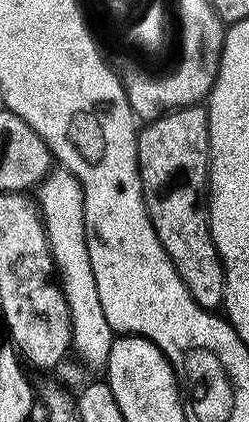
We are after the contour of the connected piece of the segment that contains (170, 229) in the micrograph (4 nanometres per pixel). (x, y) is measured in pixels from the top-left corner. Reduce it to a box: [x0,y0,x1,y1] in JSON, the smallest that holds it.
[136,106,224,311]

